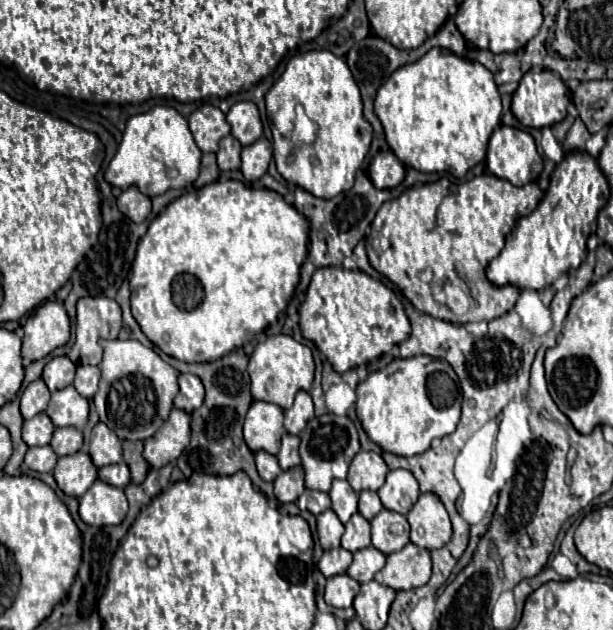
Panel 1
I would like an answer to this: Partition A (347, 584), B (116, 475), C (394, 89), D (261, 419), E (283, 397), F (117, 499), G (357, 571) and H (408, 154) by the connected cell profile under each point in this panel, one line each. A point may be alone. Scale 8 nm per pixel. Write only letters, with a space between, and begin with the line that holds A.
A
B
C H
D
E
F
G

